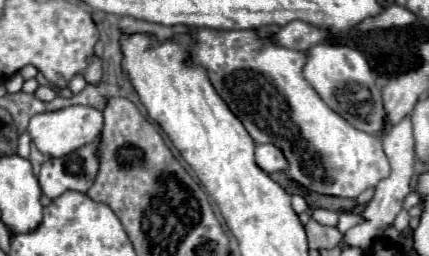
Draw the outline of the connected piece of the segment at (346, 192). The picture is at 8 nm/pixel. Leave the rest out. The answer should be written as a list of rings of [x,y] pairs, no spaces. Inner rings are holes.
[[[196,28],[192,30],[192,36],[196,40],[196,44],[190,48],[192,62],[208,70],[208,76],[216,92],[238,116],[238,120],[244,124],[244,128],[248,130],[248,134],[256,144],[274,144],[282,150],[282,154],[288,160],[288,178],[292,182],[298,182],[306,190],[318,194],[338,198],[358,198],[366,188],[376,186],[378,180],[390,174],[390,162],[382,152],[380,138],[350,126],[318,96],[318,92],[302,76],[302,68],[306,64],[304,52],[270,44],[264,38],[258,38],[256,30],[216,32],[208,28]]]

